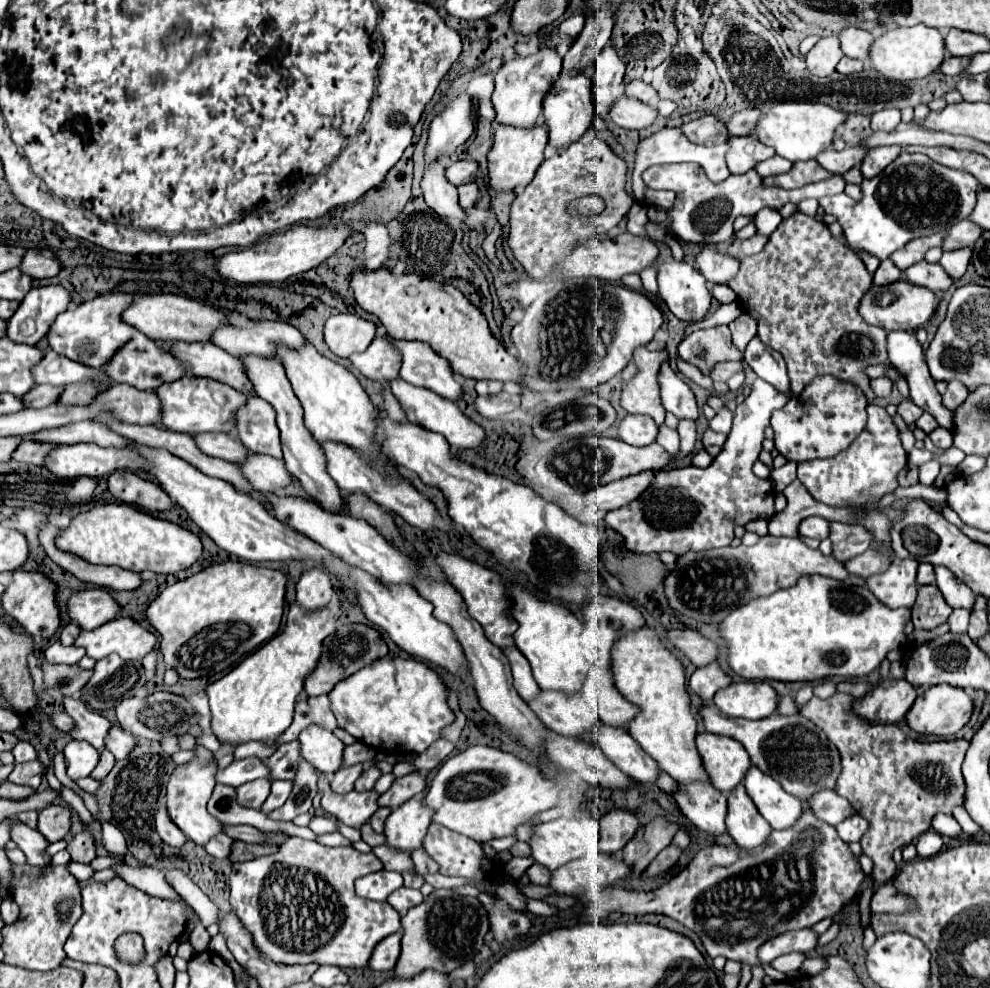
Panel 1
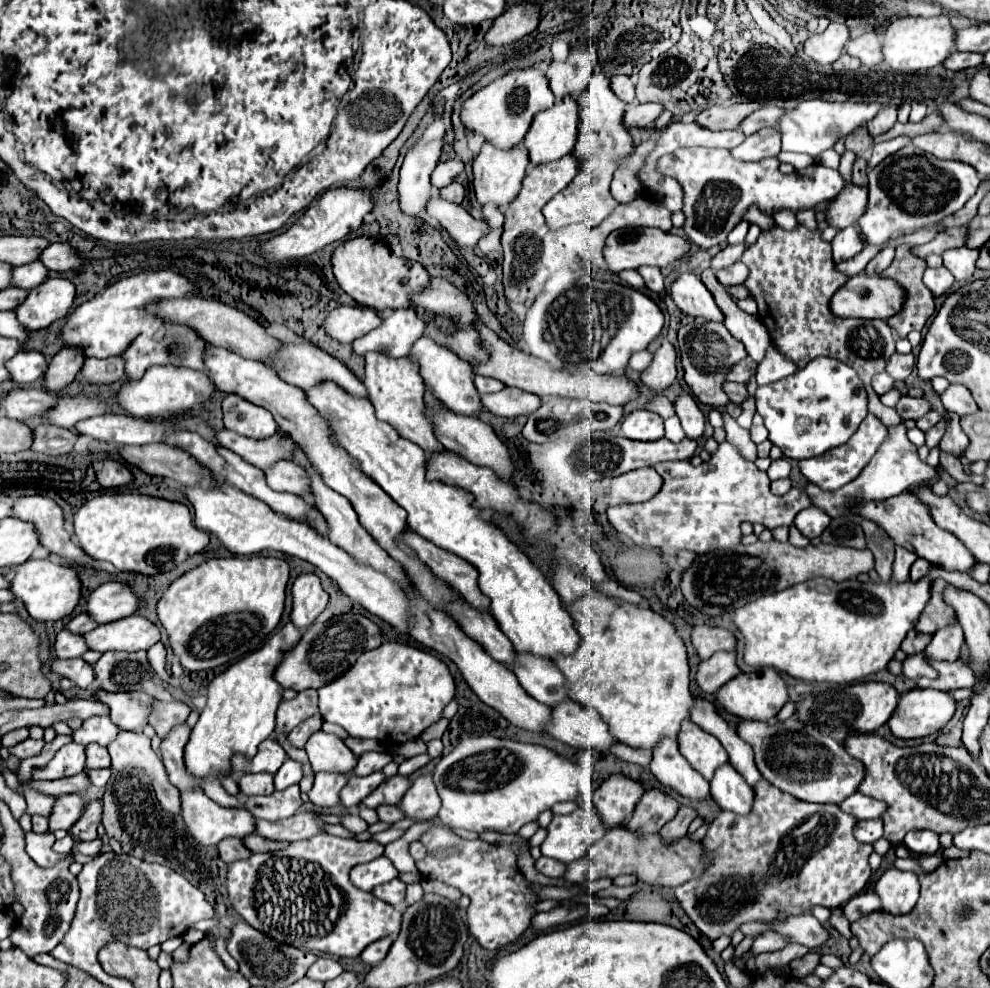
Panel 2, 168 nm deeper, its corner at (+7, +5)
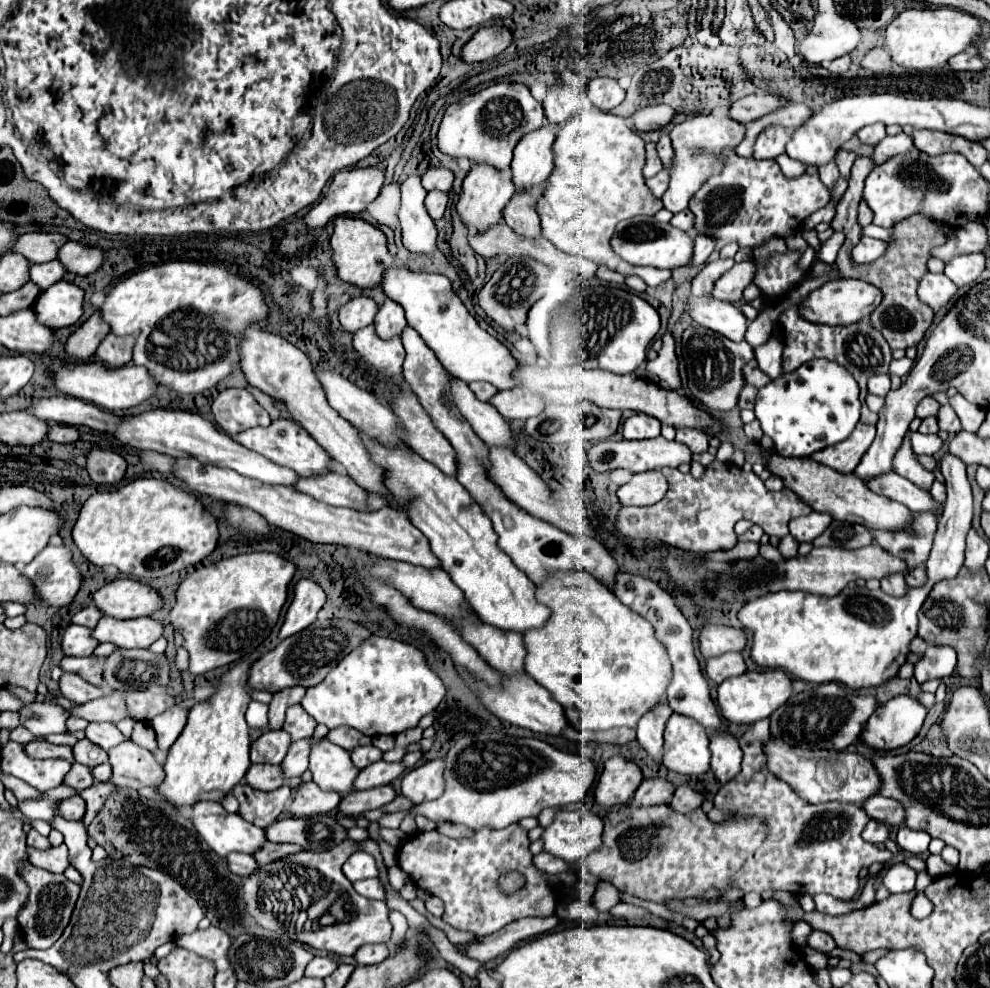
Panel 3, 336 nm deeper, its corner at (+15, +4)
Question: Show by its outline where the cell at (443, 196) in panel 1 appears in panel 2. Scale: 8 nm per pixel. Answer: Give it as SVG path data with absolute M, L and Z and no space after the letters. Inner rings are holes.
M433 190L425 212L439 220L459 248L475 248L479 238L489 232L485 220L475 220L463 206L443 200L437 190Z

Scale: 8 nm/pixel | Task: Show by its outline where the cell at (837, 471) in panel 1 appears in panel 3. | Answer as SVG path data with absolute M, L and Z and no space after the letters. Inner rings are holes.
M859 421L855 431L849 435L849 439L813 453L811 459L827 467L833 467L841 473L853 473L873 439L875 439L875 425L865 425Z

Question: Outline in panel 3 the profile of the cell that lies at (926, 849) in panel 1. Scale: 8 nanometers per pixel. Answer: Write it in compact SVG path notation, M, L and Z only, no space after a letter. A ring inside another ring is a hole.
M899 827L897 831L897 845L913 855L921 855L927 851L931 837L925 831L913 831L909 827Z

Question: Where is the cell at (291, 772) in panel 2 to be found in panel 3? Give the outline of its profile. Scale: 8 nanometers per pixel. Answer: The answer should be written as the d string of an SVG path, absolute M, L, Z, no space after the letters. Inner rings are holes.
M299 739L291 745L289 749L289 755L283 759L281 767L283 767L283 773L287 779L295 777L295 775L303 775L303 771L307 771L309 767L309 751L313 747L315 739Z

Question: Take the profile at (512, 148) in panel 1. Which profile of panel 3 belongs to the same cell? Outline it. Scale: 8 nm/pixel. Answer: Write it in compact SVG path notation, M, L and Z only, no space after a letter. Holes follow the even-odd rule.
M473 165L473 169L469 171L469 175L463 181L463 191L461 191L461 197L459 197L459 203L457 203L457 213L469 229L475 229L477 233L485 233L489 229L489 225L499 223L503 207L507 205L507 201L515 193L515 187L513 187L509 175L511 173L493 171L493 167Z

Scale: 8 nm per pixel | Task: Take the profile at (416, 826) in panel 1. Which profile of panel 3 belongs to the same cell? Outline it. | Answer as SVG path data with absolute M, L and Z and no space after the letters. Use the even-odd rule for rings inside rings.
M433 759L423 763L421 767L407 771L401 781L401 793L407 799L411 799L415 805L437 799L445 787L443 769L445 769L445 761Z

